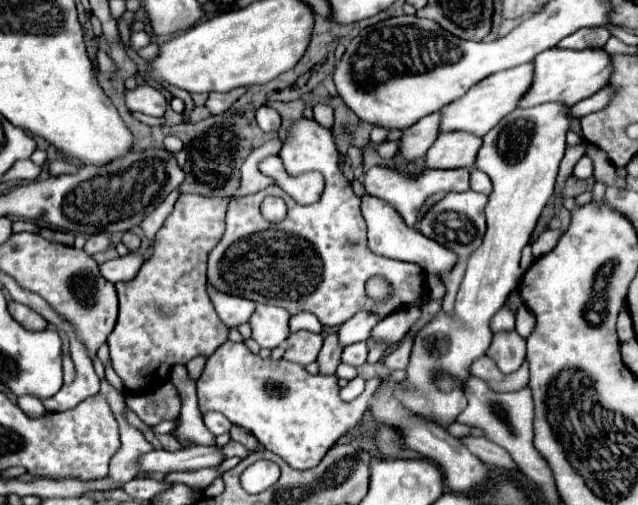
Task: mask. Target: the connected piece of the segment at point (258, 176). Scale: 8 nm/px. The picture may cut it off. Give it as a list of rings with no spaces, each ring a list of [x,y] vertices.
[[[279,138],[265,143],[260,148],[254,149],[241,166],[241,179],[237,197],[259,192],[271,185],[271,179],[267,179],[259,170],[258,164],[269,155],[276,155],[282,148]]]

